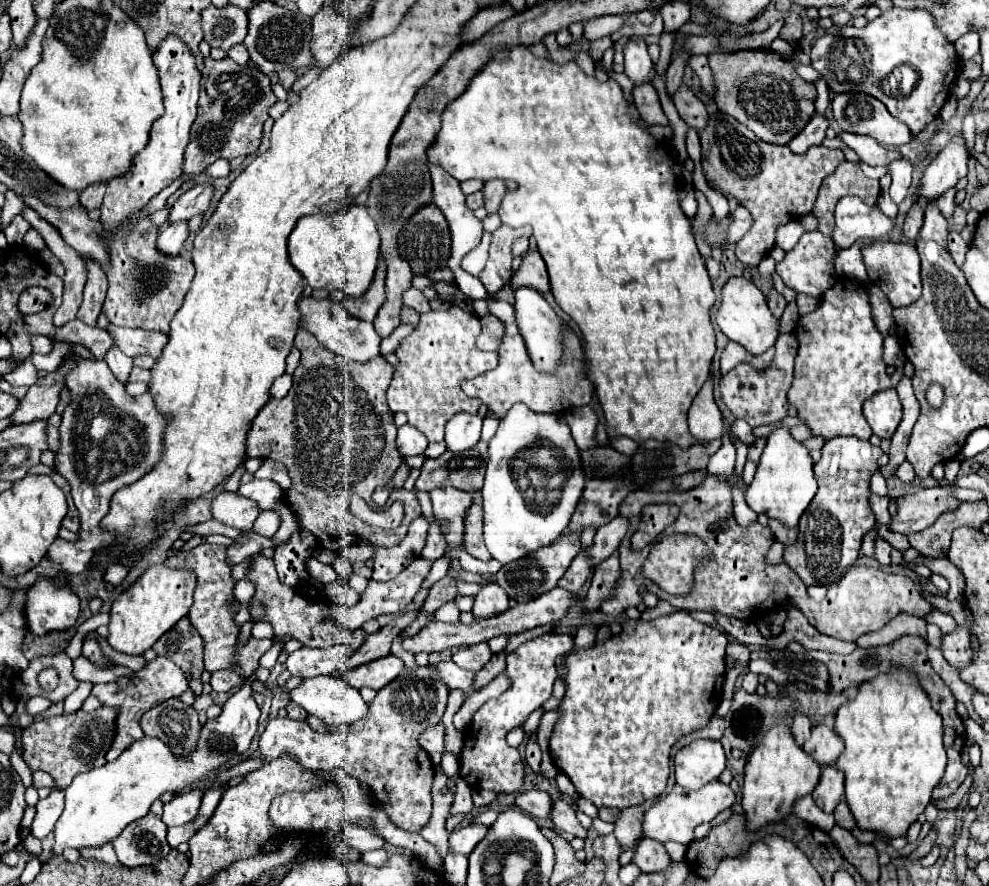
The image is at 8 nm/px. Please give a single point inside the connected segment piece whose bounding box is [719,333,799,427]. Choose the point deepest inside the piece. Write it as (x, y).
(759, 396)

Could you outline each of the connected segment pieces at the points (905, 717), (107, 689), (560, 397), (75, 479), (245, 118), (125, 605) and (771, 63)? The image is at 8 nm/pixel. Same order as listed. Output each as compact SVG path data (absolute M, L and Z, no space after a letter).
M897 667L861 683L857 697L839 707L835 717L835 729L845 741L845 749L835 763L843 773L835 765L821 767L821 779L811 793L815 803L825 813L833 813L833 809L843 797L843 779L845 779L845 799L861 829L877 831L885 837L905 835L909 825L917 819L919 813L923 813L923 809L931 801L931 791L943 777L947 763L941 741L943 737L941 715L931 707L931 699L919 685L915 671L907 667Z
M161 655L155 657L153 661L145 663L143 669L135 671L135 677L119 677L115 683L97 683L97 685L93 685L91 695L95 695L101 701L101 707L117 709L115 739L113 739L111 749L107 751L105 759L115 761L127 745L131 745L135 739L143 737L143 731L139 727L139 719L147 709L151 709L155 703L167 701L171 697L179 697L187 689L189 689L189 683L187 683L187 677L183 675L183 671L179 667L175 667L175 663L171 663L169 659L165 659Z
M489 297L489 309L495 317L499 317L507 329L503 345L499 349L499 365L493 371L481 373L471 381L465 381L461 385L461 389L469 395L469 397L477 397L481 399L491 411L497 413L499 419L503 419L507 415L507 411L511 409L513 403L523 401L529 405L529 409L537 411L537 413L565 413L571 407L581 407L587 405L593 397L593 383L587 377L585 371L585 353L579 345L579 339L573 331L567 331L567 343L569 343L569 353L567 359L563 363L563 367L559 367L559 375L539 375L533 367L531 361L527 361L527 351L523 347L523 339L519 339L519 329L515 327L515 311L509 303L501 303L501 301L493 301Z
M77 357L77 369L67 377L67 387L71 389L71 405L61 415L61 449L57 455L57 473L61 473L71 485L71 495L81 517L81 533L76 542L55 539L47 555L59 565L59 569L80 574L92 558L93 551L101 547L111 547L111 543L115 543L117 539L115 535L111 535L111 531L101 529L101 519L109 513L109 503L115 491L139 481L161 461L165 451L163 433L167 429L167 417L157 411L151 393L143 393L139 397L127 395L125 385L119 383L115 375L111 375L111 369L105 361L89 361Z
M207 57L201 79L197 119L191 127L191 139L185 149L183 173L195 177L219 157L231 161L235 157L255 153L263 135L263 123L269 119L269 107L275 101L277 97L271 91L271 81L259 69L251 65L239 67L229 57L221 61Z
M151 565L129 589L125 589L111 605L109 621L109 645L127 655L141 655L149 649L167 629L171 629L181 617L189 613L193 603L197 575L193 569L167 569Z
M747 49L735 53L713 53L709 65L715 83L715 103L719 111L735 117L747 125L759 139L775 145L787 145L799 135L815 113L817 91L813 83L807 83L795 73L789 59L773 53L771 49Z

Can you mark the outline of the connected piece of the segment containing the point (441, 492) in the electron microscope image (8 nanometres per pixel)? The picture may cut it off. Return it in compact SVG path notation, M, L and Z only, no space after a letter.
M439 487L429 495L433 501L433 513L439 515L439 519L447 519L451 523L449 543L455 543L455 539L461 539L463 535L463 515L471 503L471 495L455 487Z

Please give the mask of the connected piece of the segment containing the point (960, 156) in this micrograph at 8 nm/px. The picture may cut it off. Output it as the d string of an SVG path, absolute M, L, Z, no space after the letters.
M955 135L927 165L919 187L919 197L937 199L949 187L955 187L957 181L967 175L969 159L971 159L971 153L965 137Z

